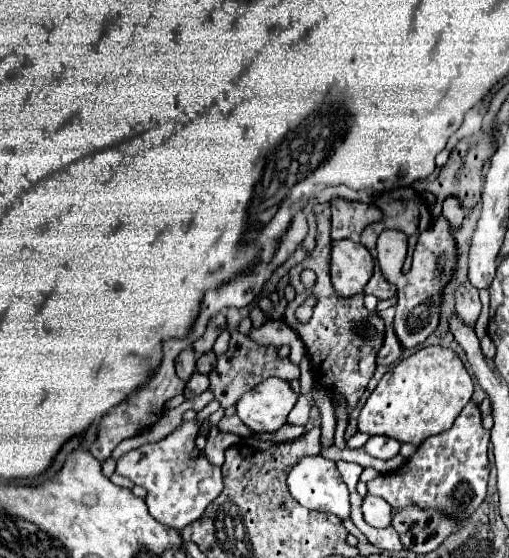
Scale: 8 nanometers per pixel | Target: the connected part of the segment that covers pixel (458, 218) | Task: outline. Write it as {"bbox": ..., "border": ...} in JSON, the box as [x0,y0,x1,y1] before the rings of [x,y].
{"bbox":[442,195,468,229],"border":[[[452,195],[452,197],[448,197],[448,199],[444,201],[444,205],[442,205],[442,215],[448,217],[448,221],[452,223],[454,229],[458,229],[460,223],[462,223],[462,219],[468,215],[468,209],[464,209],[462,203],[460,203],[460,199]]]}

